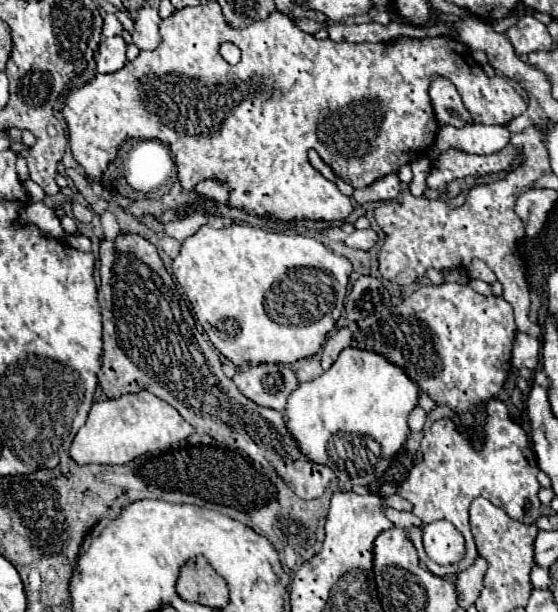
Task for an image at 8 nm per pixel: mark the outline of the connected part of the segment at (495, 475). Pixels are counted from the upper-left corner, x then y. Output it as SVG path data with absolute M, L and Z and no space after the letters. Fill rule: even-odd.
M491 399L485 409L487 409L487 419L481 431L477 433L477 439L467 431L461 431L453 419L445 417L435 421L421 441L423 461L411 469L407 477L409 483L405 485L405 489L403 485L399 487L399 493L413 503L413 513L421 521L447 519L455 523L461 535L465 537L465 557L449 567L431 563L423 547L415 547L419 551L419 559L435 575L459 573L475 561L477 549L469 529L469 505L475 497L483 495L495 507L511 515L511 519L521 523L535 523L537 517L541 515L541 503L537 499L537 491L541 487L537 483L539 467L535 453L529 447L527 433L509 419L507 407L499 399Z

